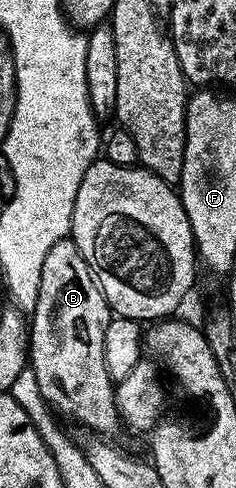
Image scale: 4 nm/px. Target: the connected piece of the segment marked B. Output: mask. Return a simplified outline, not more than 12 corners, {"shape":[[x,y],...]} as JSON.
{"shape":[[72,238],[47,250],[28,365],[61,416],[119,428],[111,319]]}

